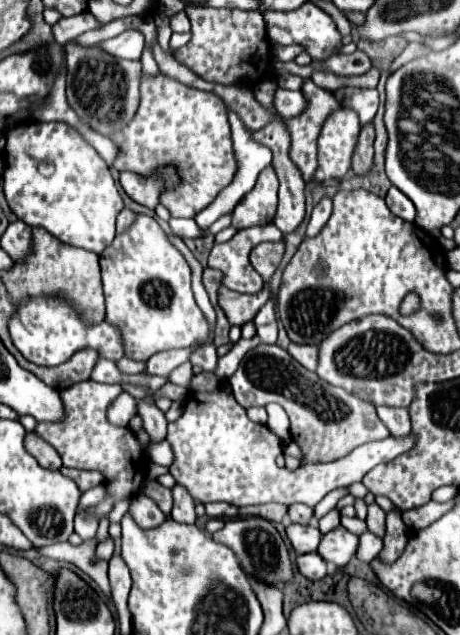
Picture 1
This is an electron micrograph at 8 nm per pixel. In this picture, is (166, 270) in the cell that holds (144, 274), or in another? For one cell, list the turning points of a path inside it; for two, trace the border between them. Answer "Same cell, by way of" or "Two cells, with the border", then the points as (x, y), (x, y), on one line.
Same cell, by way of (153, 271)

